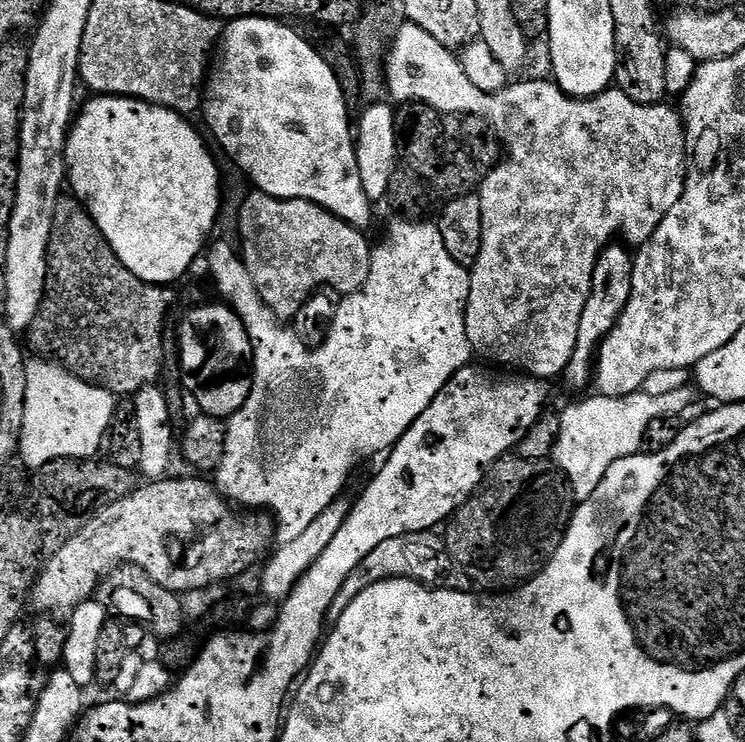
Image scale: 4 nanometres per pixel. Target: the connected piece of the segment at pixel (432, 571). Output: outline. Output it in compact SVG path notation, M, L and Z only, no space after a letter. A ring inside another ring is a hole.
M432 530L414 534L398 534L398 538L390 538L388 541L382 542L382 546L370 550L370 554L366 554L366 558L362 558L362 562L358 562L358 566L354 566L354 574L350 574L350 578L346 578L346 582L342 582L342 590L338 590L338 598L334 598L334 602L328 610L327 619L332 622L337 620L346 610L346 606L350 606L350 602L354 602L354 598L358 598L358 594L362 594L362 590L366 590L378 582L416 580L420 584L436 586L443 581L440 579L447 574L448 568L450 569L450 557L448 548L444 545L443 535Z

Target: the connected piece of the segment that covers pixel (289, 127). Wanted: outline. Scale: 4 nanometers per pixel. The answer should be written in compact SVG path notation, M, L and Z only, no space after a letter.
M251 16L250 18L242 18L241 20L233 20L223 29L222 32L222 48L224 44L224 57L220 60L220 69L213 71L210 76L210 83L204 89L204 98L202 101L202 111L204 113L204 118L209 124L209 132L214 134L214 138L217 142L221 144L222 150L230 156L230 158L235 162L237 167L247 176L247 179L251 181L253 185L259 191L265 192L267 196L272 197L273 200L309 200L311 204L317 204L322 206L328 212L333 212L337 218L344 220L348 224L353 224L354 227L361 230L368 230L368 227L372 224L372 208L374 208L373 201L369 200L366 190L362 190L362 178L358 174L358 158L356 157L356 141L354 139L354 124L348 121L348 112L350 112L350 105L344 101L344 95L342 94L342 86L338 86L338 78L334 78L334 70L330 70L330 66L326 66L326 62L322 62L320 55L316 53L315 47L311 43L308 44L295 32L292 28L287 28L289 25L287 23L278 20L267 20L264 16Z

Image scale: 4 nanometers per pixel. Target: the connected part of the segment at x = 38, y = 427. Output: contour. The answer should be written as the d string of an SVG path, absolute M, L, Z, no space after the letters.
M48 358L27 361L26 402L20 435L19 459L32 470L51 460L87 460L101 451L104 435L116 412L117 397L104 388L79 380Z

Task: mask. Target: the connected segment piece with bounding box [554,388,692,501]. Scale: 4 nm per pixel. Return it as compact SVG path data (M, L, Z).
M672 388L669 392L668 389L662 390L653 396L643 390L630 396L592 394L589 400L572 404L565 412L561 411L554 463L564 473L575 499L588 499L594 490L598 490L598 482L602 482L606 470L610 470L614 462L635 456L641 451L642 434L646 434L646 426L650 426L650 422L680 418L691 404L690 389Z

